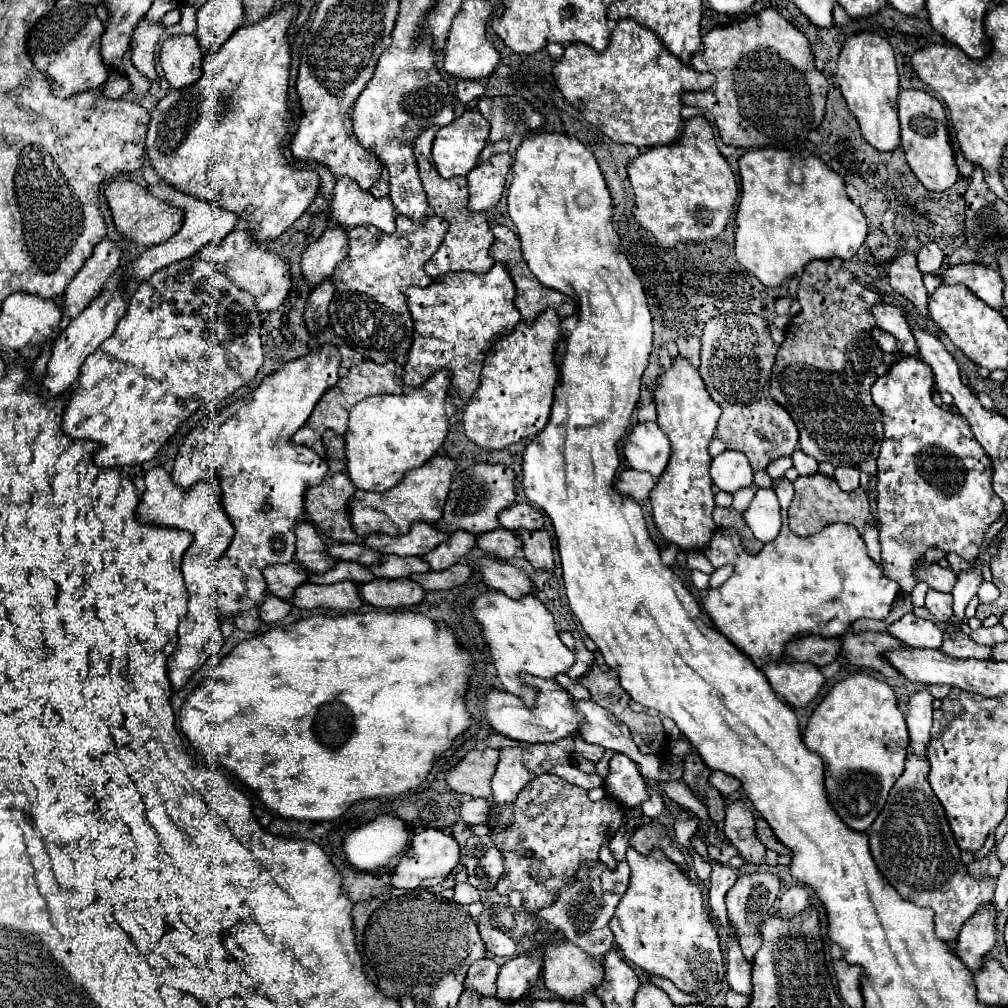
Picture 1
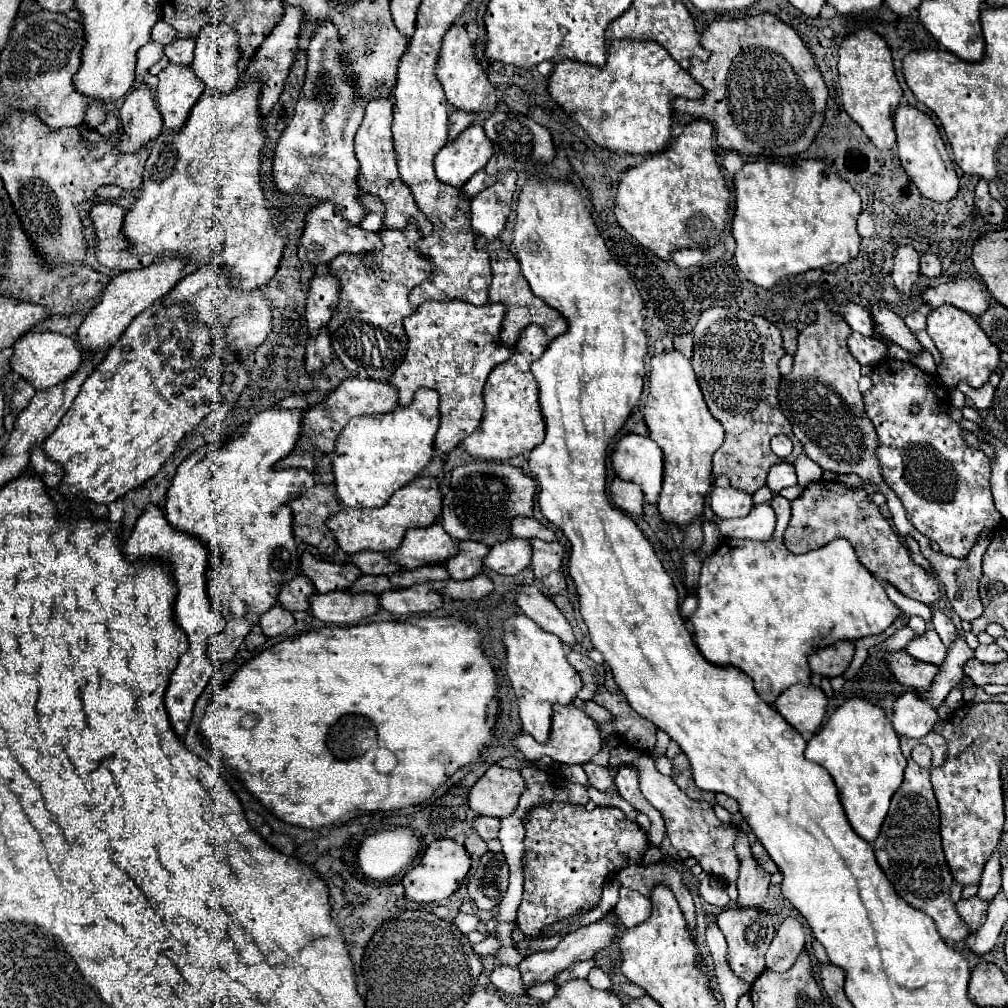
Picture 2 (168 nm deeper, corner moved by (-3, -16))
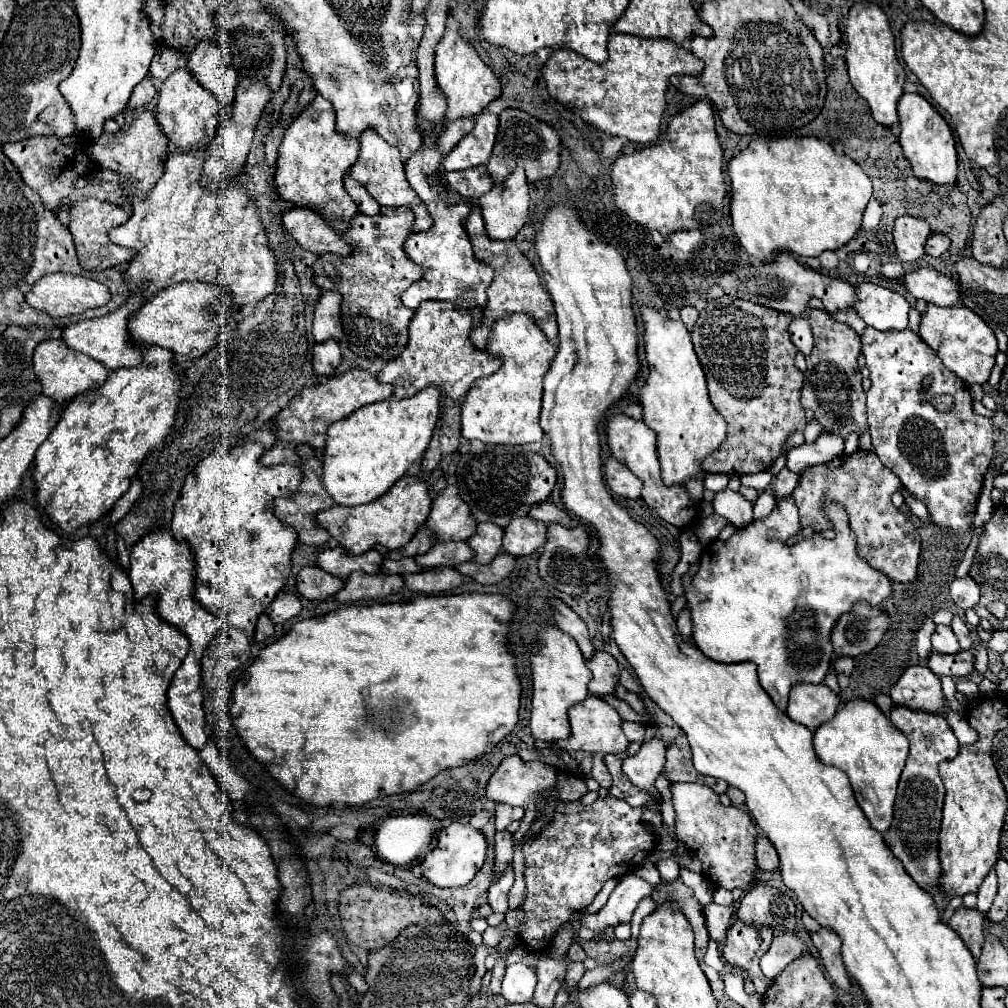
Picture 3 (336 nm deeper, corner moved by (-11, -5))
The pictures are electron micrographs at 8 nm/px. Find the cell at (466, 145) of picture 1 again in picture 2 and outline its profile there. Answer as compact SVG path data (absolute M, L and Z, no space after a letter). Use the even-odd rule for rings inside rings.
M469 126L457 140L451 140L435 156L435 174L441 182L461 188L475 172L483 170L493 156L493 144L483 126Z

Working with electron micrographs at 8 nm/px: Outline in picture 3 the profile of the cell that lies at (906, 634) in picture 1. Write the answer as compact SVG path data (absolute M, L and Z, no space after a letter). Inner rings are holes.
M937 625L931 641L933 641L933 651L937 653L959 653L961 651L957 637L947 625Z

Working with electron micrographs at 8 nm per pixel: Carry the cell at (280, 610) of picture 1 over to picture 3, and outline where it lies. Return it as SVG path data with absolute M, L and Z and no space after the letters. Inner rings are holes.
M279 593L265 613L273 619L273 623L285 623L301 613L301 601L293 593Z

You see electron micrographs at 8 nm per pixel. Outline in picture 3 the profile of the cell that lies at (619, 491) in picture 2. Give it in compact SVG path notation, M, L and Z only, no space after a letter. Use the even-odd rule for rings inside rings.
M609 457L605 463L605 481L609 485L609 489L621 497L627 499L639 499L641 497L641 479L637 475L633 475L625 465L621 465L617 459Z

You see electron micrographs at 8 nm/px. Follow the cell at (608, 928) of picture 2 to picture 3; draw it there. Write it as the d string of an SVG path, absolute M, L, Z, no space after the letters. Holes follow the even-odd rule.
M625 875L601 911L581 917L581 927L591 929L599 935L607 927L617 927L621 923L629 923L639 901L643 897L651 895L651 891L653 891L653 885L649 885L647 881L643 881L635 875Z

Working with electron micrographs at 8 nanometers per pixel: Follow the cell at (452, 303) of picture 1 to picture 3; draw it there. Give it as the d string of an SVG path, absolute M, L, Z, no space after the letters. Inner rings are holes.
M425 301L423 305L419 305L419 309L415 311L415 315L409 323L411 337L409 337L405 351L397 359L389 361L377 373L379 381L393 385L393 395L399 399L411 397L411 395L419 393L423 387L435 383L443 391L443 395L453 401L453 415L447 415L447 427L439 425L435 429L437 435L433 435L429 449L425 451L423 467L427 471L431 471L443 459L443 455L457 451L459 437L461 437L461 405L463 405L463 401L467 397L465 393L469 393L473 381L495 373L495 369L499 369L499 365L503 361L501 357L489 353L487 349L477 349L469 341L469 333L475 327L473 323L481 323L481 317L483 317L481 311L483 309L479 309L479 307L475 309L475 313L471 309L457 309L449 301Z

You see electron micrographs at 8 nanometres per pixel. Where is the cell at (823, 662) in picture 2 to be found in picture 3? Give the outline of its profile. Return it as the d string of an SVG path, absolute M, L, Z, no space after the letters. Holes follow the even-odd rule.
M863 601L853 605L851 613L839 617L833 627L831 643L837 657L857 657L869 653L887 631L889 617L879 609Z

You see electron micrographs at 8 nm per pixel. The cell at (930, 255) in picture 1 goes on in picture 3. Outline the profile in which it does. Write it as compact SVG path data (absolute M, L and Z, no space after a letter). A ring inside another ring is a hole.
M931 233L931 237L927 239L927 245L925 245L925 253L931 257L941 257L949 249L949 245L951 245L951 241L947 235Z

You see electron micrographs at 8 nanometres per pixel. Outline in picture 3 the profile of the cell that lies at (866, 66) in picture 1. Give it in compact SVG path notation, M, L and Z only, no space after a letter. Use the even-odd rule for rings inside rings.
M855 3L847 19L847 69L853 89L863 97L873 113L873 119L885 127L899 123L897 101L903 95L905 69L897 61L895 37L887 15L873 3Z

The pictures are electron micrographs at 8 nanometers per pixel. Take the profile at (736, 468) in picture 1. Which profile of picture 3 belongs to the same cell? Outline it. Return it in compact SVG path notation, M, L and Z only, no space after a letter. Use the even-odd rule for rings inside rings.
M723 489L719 493L715 493L713 499L713 509L717 515L727 517L735 527L745 527L747 523L751 523L751 503L739 493L739 491L731 491L731 489Z

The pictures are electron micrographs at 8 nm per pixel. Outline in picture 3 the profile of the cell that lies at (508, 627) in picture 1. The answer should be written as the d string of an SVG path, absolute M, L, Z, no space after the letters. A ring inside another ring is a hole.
M547 625L539 635L541 651L529 659L531 677L533 677L533 705L531 705L531 733L537 741L553 743L559 739L567 739L571 729L567 721L567 709L575 703L581 703L587 695L587 683L591 681L591 671L585 665L585 657L581 655L575 639L569 633L563 633L559 627Z

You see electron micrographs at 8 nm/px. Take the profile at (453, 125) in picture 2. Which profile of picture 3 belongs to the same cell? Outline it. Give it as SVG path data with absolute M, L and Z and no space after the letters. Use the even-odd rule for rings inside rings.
M459 117L459 121L449 123L449 127L445 127L439 141L439 147L443 149L443 153L447 153L463 135L467 135L473 129L473 125L475 125L473 117Z

